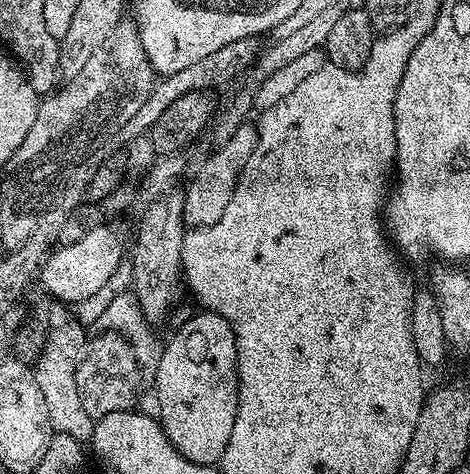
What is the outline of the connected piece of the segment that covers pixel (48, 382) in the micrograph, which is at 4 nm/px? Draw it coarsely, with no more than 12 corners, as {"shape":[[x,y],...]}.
{"shape":[[70,311],[50,317],[33,367],[56,433],[87,442],[77,366],[89,336]]}

